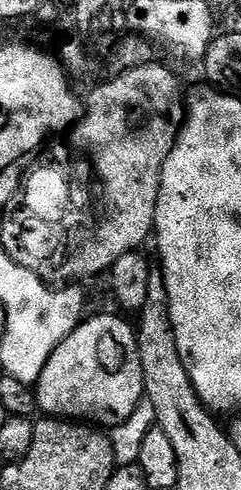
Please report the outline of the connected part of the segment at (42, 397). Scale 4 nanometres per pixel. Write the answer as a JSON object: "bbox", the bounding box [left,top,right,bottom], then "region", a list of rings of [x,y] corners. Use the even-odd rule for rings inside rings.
{"bbox":[35,313,145,427],"region":[[[101,313],[90,321],[82,320],[55,347],[35,386],[37,408],[42,414],[94,427],[121,427],[142,404],[145,380],[137,334],[134,326],[121,317]]]}

